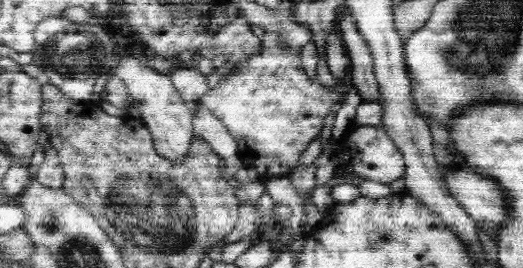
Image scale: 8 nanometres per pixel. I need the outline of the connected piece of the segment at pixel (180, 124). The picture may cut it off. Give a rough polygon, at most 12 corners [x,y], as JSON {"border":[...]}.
{"border":[[123,59],[115,76],[141,101],[159,155],[181,163],[193,113],[170,77]]}

